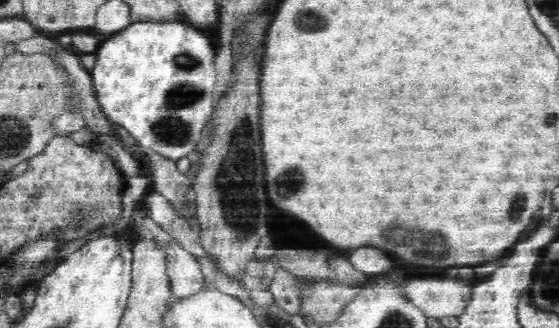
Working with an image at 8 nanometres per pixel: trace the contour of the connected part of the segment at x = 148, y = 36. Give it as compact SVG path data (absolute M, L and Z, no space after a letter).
M177 19L132 22L99 47L96 63L90 70L95 96L112 129L123 128L135 138L137 147L171 162L195 157L215 108L216 39L209 32L201 34L199 30Z

